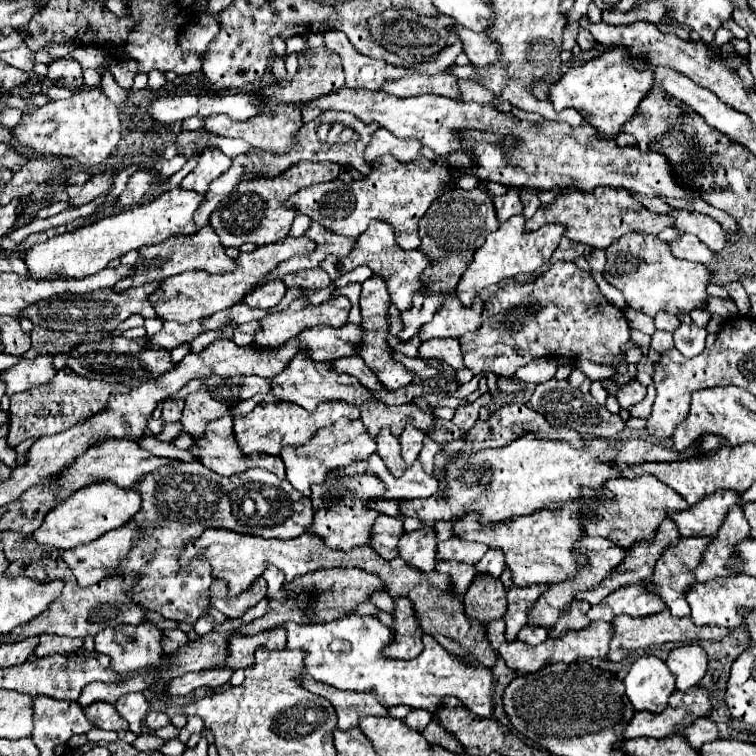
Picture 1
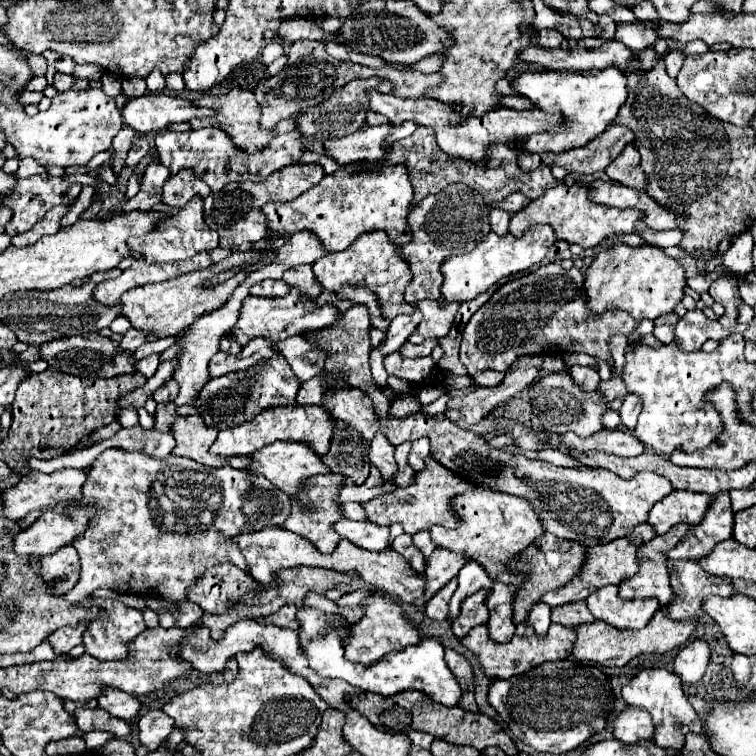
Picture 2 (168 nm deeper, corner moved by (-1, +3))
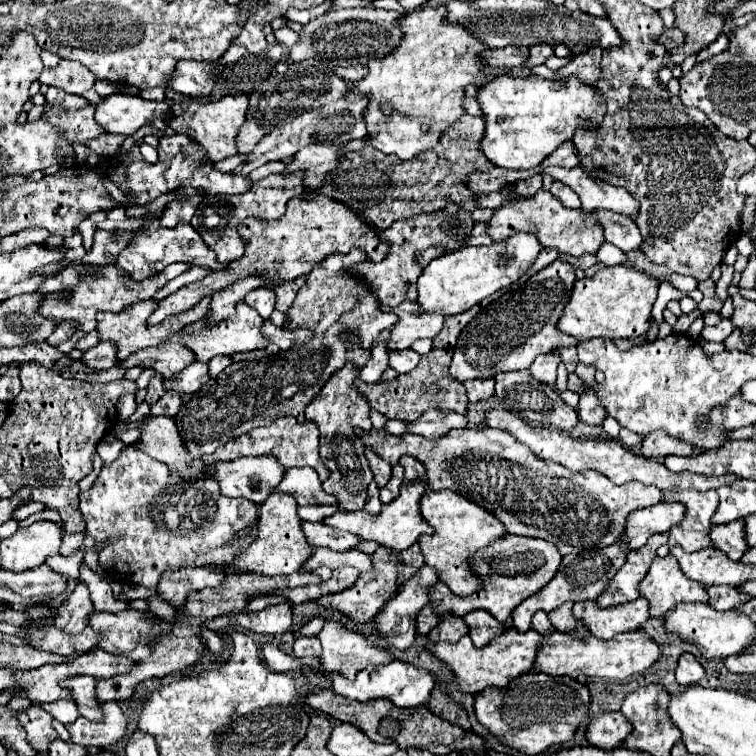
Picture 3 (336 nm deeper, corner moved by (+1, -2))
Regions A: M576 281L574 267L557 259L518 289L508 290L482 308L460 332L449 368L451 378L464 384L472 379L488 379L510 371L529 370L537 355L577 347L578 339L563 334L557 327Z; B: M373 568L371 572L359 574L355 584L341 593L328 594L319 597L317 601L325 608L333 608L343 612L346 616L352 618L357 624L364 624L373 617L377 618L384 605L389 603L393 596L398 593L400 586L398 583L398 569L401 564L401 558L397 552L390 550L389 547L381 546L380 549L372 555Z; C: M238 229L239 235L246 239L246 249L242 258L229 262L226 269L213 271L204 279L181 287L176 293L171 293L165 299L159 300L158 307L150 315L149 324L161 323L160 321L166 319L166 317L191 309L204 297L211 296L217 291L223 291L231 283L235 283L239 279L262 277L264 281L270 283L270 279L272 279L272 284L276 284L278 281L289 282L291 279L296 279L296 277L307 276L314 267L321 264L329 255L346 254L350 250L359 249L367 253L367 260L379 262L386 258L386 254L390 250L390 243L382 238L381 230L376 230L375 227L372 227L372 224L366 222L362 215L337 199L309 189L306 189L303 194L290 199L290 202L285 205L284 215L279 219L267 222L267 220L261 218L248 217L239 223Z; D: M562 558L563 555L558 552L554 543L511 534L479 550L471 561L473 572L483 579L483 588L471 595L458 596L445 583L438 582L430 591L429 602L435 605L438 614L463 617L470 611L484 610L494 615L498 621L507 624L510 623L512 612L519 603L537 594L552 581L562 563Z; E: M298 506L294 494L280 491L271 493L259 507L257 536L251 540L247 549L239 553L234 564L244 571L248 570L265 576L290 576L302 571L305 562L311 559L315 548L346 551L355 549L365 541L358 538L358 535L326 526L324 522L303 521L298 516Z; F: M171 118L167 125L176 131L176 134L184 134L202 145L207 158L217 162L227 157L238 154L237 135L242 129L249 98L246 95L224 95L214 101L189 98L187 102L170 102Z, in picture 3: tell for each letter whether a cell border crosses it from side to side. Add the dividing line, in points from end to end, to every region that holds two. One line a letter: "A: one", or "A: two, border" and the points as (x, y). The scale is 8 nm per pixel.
A: one
B: one
C: one
D: one
E: two, border (303, 521), (301, 523), (302, 534), (314, 548)
F: one

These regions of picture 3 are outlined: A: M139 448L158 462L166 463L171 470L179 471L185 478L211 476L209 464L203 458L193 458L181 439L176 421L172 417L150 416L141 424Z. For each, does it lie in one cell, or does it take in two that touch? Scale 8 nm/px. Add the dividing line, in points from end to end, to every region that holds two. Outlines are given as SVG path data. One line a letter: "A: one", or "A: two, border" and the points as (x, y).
A: one

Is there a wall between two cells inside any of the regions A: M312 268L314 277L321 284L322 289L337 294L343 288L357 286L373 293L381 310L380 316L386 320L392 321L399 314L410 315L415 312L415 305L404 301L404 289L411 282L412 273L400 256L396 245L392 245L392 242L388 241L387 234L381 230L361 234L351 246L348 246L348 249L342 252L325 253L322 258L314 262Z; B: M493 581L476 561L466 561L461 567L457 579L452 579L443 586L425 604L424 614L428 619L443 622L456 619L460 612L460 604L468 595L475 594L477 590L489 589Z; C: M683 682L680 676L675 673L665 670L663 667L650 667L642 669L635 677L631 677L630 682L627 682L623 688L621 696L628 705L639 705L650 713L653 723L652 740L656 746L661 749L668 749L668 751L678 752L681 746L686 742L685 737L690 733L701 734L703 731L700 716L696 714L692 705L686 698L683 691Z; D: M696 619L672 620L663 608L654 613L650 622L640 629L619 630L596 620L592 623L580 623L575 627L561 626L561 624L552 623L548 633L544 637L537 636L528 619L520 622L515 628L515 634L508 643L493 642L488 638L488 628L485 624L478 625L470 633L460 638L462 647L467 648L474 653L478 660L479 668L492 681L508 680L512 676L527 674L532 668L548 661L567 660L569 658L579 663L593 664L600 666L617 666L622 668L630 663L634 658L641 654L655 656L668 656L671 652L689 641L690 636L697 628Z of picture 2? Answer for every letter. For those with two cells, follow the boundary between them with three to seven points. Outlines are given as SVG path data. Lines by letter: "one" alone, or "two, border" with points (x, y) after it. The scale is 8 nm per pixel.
A: one
B: two, border (457, 579), (456, 589), (448, 602), (448, 620)
C: one
D: two, border (575, 627), (575, 637), (572, 641), (572, 647), (568, 652), (570, 657)

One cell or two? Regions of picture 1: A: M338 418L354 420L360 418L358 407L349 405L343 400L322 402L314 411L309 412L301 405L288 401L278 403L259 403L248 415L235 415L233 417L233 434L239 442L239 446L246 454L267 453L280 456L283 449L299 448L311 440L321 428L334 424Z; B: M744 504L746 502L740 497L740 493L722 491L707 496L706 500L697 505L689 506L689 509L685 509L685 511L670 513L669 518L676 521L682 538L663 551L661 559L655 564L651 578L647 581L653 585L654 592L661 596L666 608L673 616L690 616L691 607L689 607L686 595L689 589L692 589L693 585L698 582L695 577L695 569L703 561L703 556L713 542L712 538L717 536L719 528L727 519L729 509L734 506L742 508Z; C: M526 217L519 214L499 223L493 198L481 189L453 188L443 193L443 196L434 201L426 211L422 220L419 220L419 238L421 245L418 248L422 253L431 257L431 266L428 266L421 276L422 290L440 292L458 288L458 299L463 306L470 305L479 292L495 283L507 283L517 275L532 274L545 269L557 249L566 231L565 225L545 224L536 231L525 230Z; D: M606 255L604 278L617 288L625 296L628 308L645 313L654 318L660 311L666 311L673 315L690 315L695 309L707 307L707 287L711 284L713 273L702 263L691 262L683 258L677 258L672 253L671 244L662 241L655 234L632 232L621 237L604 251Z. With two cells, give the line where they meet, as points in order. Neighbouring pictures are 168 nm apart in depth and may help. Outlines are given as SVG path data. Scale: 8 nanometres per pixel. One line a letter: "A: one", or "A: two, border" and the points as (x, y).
A: one
B: two, border (682, 537), (704, 535), (712, 537)
C: two, border (500, 223), (476, 249), (466, 270), (455, 285), (456, 287)
D: one

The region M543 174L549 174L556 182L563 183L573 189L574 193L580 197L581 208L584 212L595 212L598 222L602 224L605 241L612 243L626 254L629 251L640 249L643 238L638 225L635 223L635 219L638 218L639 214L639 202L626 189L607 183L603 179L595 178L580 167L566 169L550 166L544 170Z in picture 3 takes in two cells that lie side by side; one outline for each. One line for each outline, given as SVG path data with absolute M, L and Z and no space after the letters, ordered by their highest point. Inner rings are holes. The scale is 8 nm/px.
M550 166L544 170L543 174L549 174L556 182L573 189L574 193L580 197L584 212L610 210L630 216L632 220L638 218L639 202L634 196L622 187L587 174L584 168L566 169Z
M610 210L596 211L595 216L602 224L605 241L612 243L626 254L640 249L643 243L642 234L635 220L630 219L630 216Z

